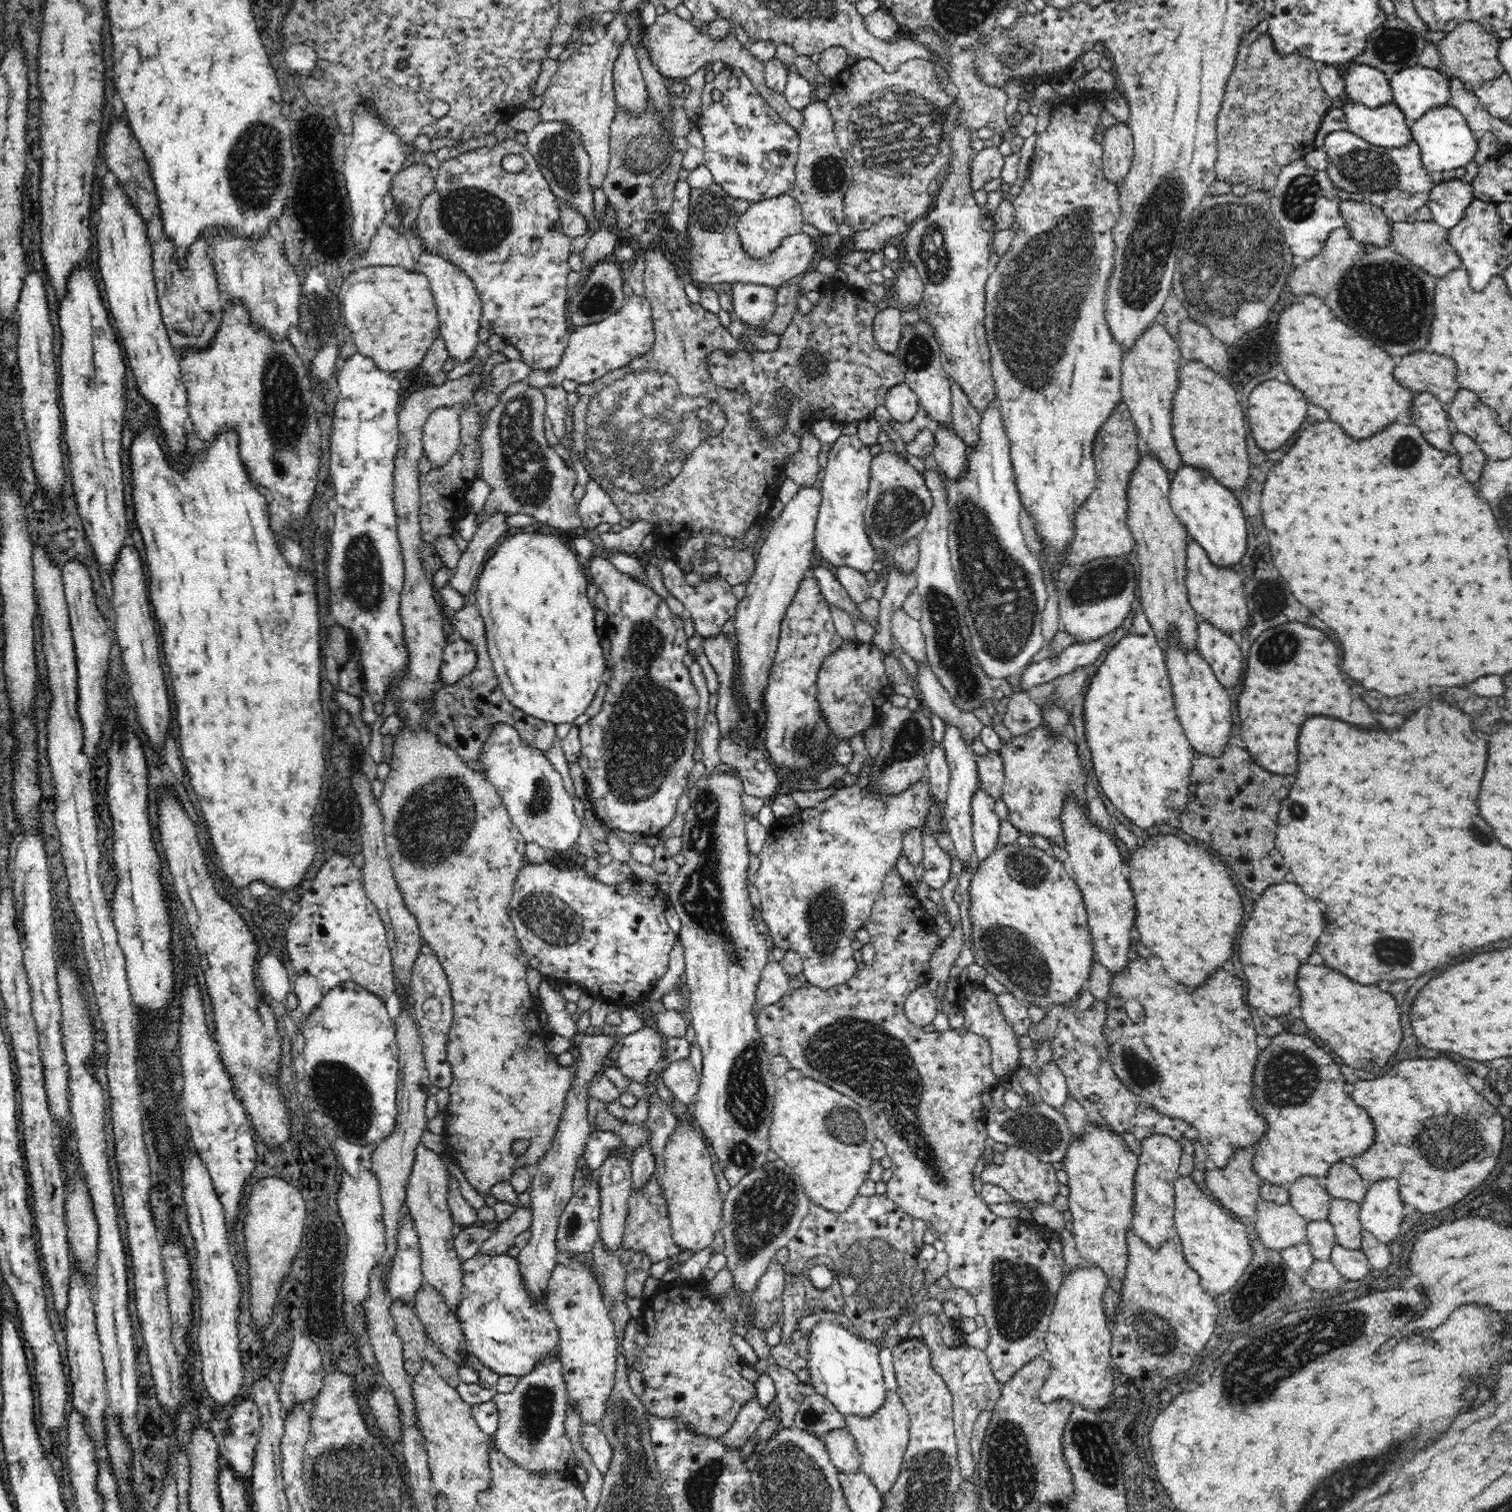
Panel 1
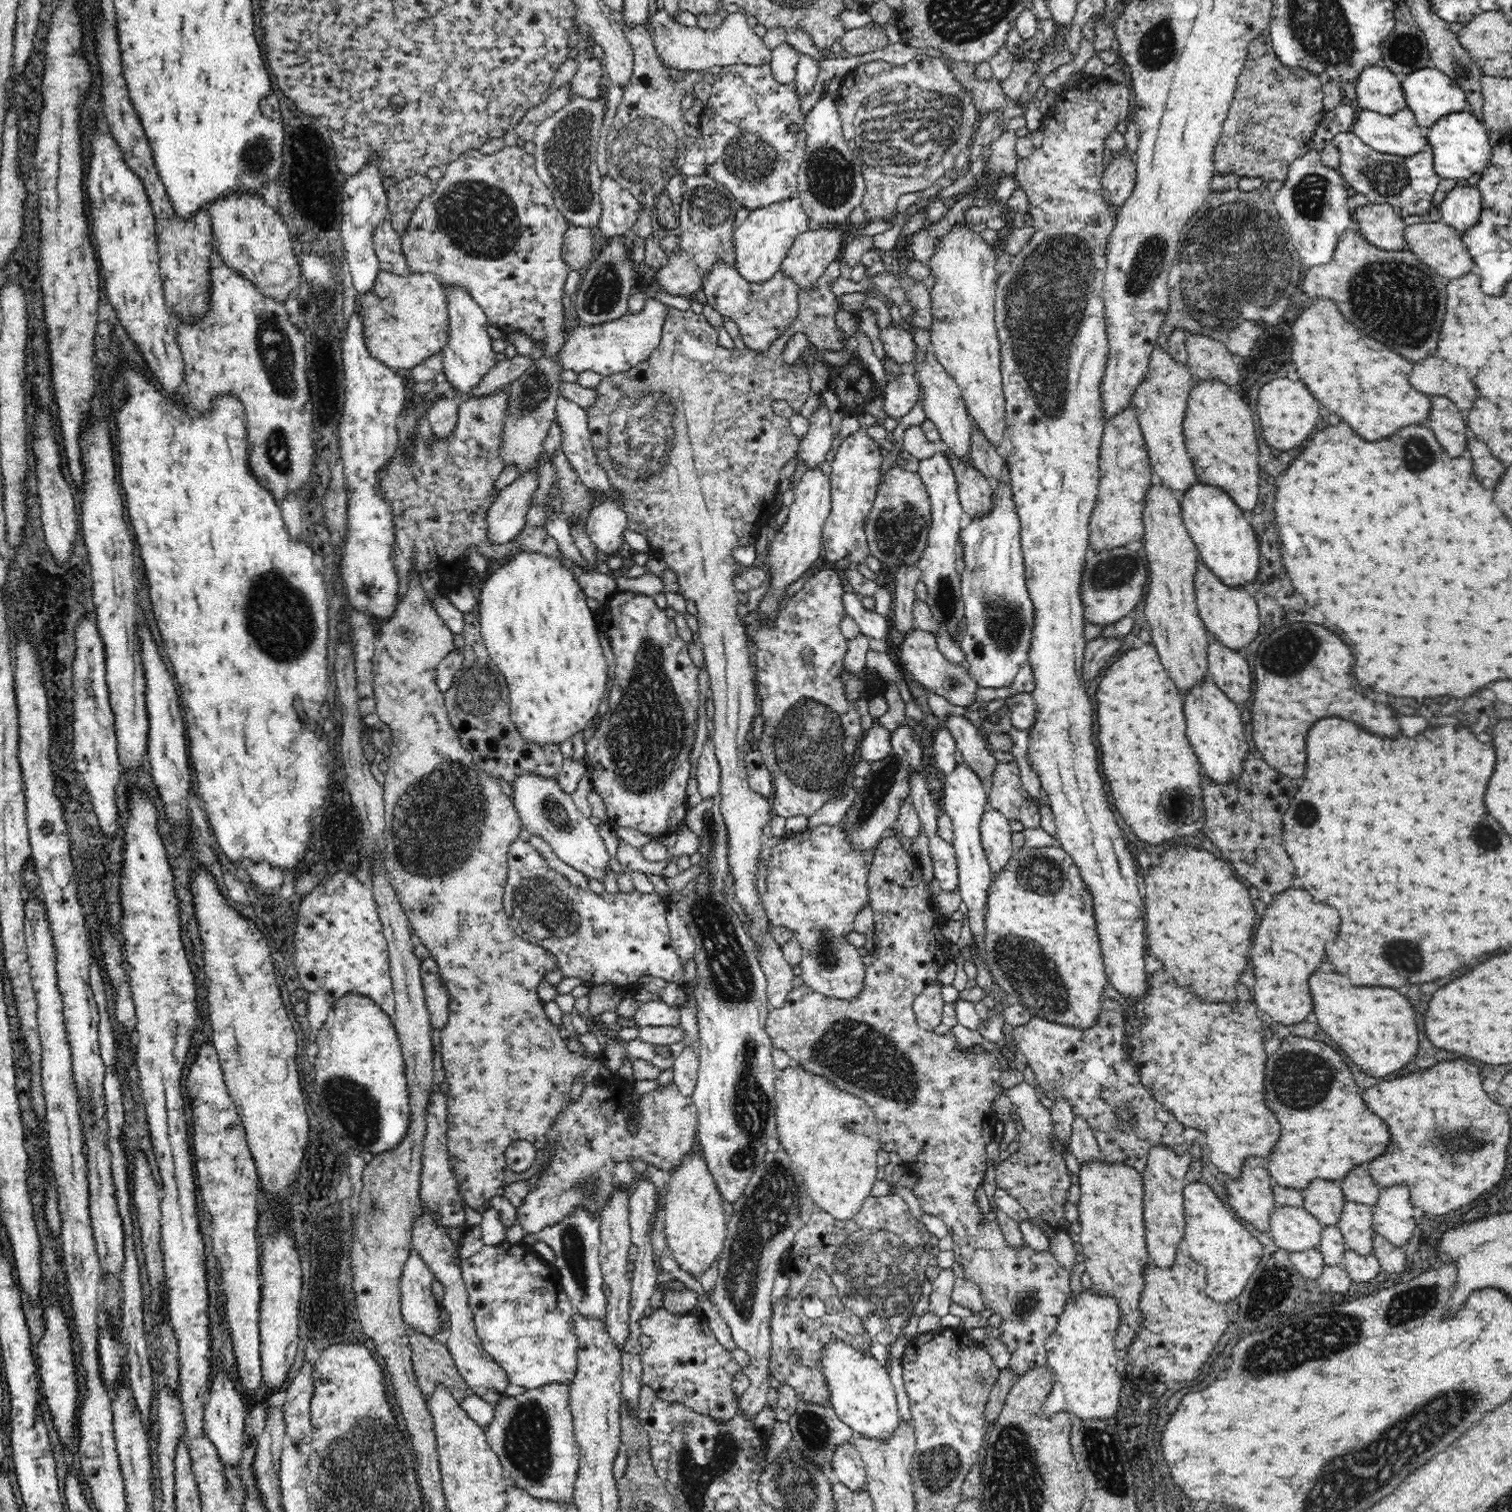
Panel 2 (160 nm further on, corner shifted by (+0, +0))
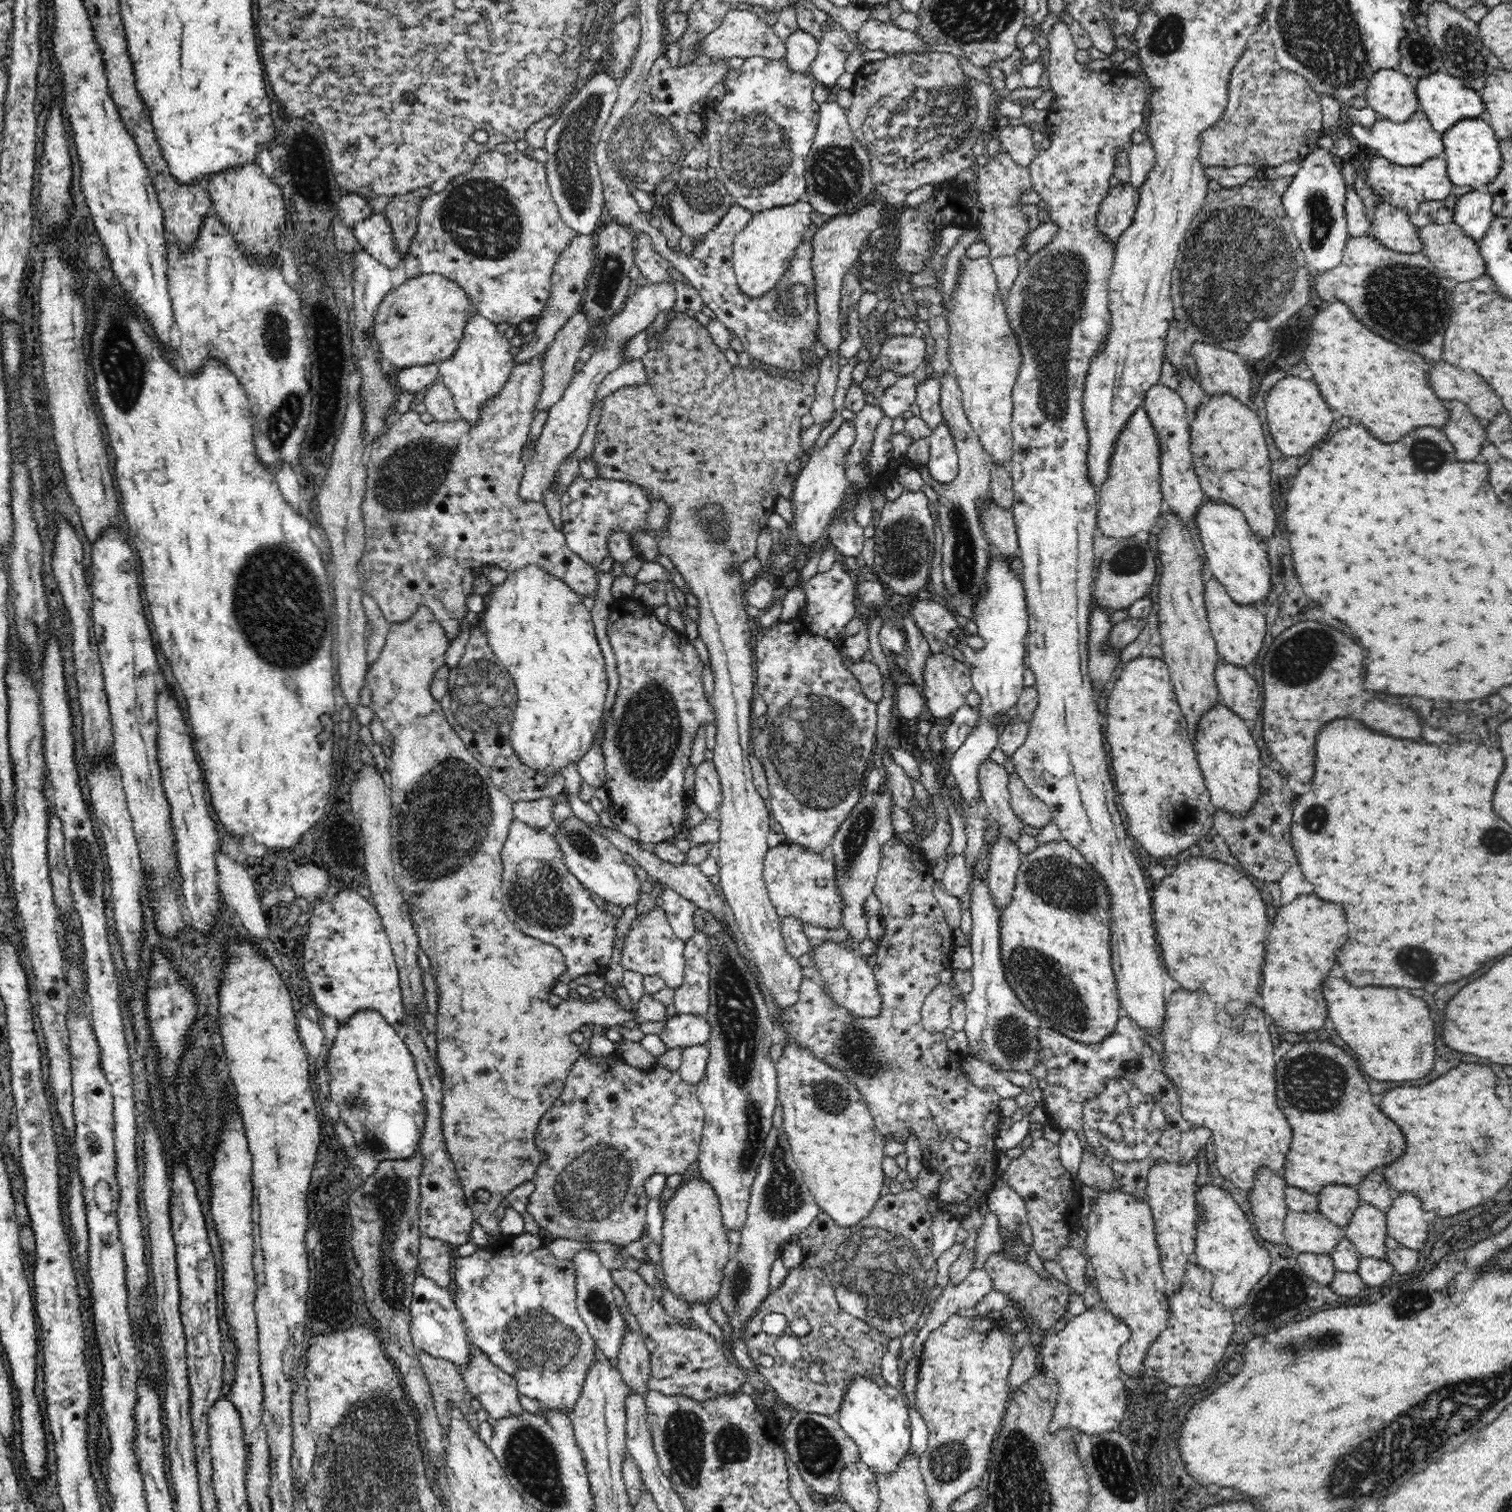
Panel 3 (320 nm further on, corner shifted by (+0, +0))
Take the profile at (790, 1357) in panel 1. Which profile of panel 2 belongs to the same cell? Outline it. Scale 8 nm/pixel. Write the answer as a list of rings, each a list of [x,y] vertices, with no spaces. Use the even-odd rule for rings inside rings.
[[[812,1274],[812,1280],[805,1284],[804,1290],[802,1289],[794,1300],[784,1295],[778,1302],[773,1303],[773,1316],[770,1321],[772,1353],[769,1360],[769,1374],[772,1374],[781,1384],[791,1386],[799,1400],[820,1405],[830,1403],[830,1393],[819,1366],[819,1352],[822,1351],[827,1341],[844,1339],[845,1342],[862,1349],[865,1354],[871,1355],[869,1349],[872,1338],[863,1328],[862,1319],[853,1313],[841,1299],[832,1299],[832,1296],[828,1296],[828,1290],[830,1290],[830,1280],[824,1280],[822,1276],[816,1278]],[[815,1296],[822,1296],[826,1299],[828,1314],[818,1318],[809,1318],[802,1311],[802,1300],[805,1297]]]

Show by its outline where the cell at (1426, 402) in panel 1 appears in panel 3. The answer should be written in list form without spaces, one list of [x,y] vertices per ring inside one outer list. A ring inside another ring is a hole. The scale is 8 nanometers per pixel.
[[[1459,400],[1446,402],[1448,424],[1441,430],[1446,433],[1450,443],[1456,448],[1456,458],[1464,462],[1479,459],[1480,450],[1488,444],[1486,425],[1470,408]]]

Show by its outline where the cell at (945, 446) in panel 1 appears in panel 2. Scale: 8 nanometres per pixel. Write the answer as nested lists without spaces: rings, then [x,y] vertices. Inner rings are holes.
[[[945,449],[946,459],[954,469],[954,476],[957,482],[957,494],[961,507],[966,514],[975,517],[976,515],[990,514],[992,512],[993,500],[992,481],[987,479],[972,464],[963,464],[957,456]]]

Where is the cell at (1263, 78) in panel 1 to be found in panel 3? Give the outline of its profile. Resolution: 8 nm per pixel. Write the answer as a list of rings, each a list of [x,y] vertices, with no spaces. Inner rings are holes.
[[[1266,38],[1250,42],[1249,48],[1233,68],[1230,82],[1229,104],[1221,114],[1221,120],[1213,128],[1202,132],[1200,159],[1206,167],[1232,168],[1250,165],[1258,170],[1269,166],[1280,166],[1289,160],[1302,160],[1318,148],[1320,132],[1323,130],[1323,114],[1320,94],[1313,89],[1301,74],[1286,70],[1275,57],[1275,48]]]

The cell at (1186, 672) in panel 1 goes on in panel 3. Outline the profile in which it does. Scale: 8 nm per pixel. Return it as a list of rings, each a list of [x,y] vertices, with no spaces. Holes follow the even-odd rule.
[[[1218,700],[1196,723],[1195,752],[1209,790],[1211,803],[1228,813],[1245,813],[1259,795],[1259,768],[1263,765],[1258,742],[1250,735],[1251,724]]]

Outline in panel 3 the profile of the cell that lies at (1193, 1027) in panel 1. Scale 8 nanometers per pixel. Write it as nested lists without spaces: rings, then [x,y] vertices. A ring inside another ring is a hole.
[[[1183,987],[1172,994],[1170,1002],[1166,1004],[1166,1022],[1163,1022],[1163,1018],[1161,1021],[1162,1028],[1160,1028],[1160,1031],[1162,1031],[1162,1040],[1164,1040],[1164,1064],[1166,1064],[1166,1072],[1168,1072],[1168,1076],[1165,1076],[1165,1078],[1169,1080],[1169,1084],[1177,1092],[1179,1114],[1183,1120],[1197,1127],[1210,1129],[1211,1140],[1216,1152],[1216,1165],[1218,1165],[1221,1178],[1226,1180],[1232,1188],[1243,1194],[1248,1194],[1253,1190],[1259,1168],[1266,1166],[1266,1168],[1270,1168],[1274,1173],[1280,1175],[1280,1172],[1283,1172],[1282,1162],[1286,1162],[1286,1150],[1290,1150],[1290,1124],[1286,1122],[1286,1118],[1284,1118],[1284,1114],[1278,1108],[1276,1098],[1274,1098],[1274,1066],[1276,1066],[1276,1062],[1274,1062],[1274,1044],[1270,1040],[1268,1028],[1264,1026],[1262,1034],[1246,1034],[1246,1024],[1236,1030],[1236,1020],[1226,1012],[1226,1009],[1218,1010],[1214,1006],[1214,1002],[1210,1002],[1210,999],[1206,998],[1201,991],[1192,990],[1192,994],[1186,994],[1186,989]]]

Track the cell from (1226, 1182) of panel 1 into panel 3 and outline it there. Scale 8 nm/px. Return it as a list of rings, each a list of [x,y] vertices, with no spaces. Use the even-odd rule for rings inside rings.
[[[1259,1168],[1253,1190],[1248,1197],[1254,1215],[1254,1229],[1265,1241],[1284,1244],[1283,1222],[1288,1208],[1285,1200],[1287,1186],[1277,1173]]]

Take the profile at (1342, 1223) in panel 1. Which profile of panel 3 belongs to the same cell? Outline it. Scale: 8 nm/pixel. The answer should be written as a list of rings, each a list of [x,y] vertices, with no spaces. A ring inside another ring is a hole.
[[[1362,1202],[1354,1208],[1346,1227],[1346,1238],[1352,1242],[1358,1255],[1386,1259],[1387,1225],[1383,1210]]]

